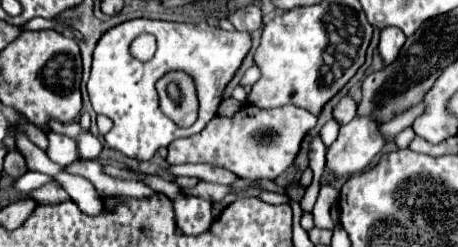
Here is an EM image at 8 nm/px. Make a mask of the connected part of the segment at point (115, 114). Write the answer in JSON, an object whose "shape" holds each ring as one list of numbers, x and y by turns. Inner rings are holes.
{"shape":[[136,18,110,28,94,50,92,72,88,80,88,96,96,114,106,114,114,126,104,136,106,144,128,158,150,160,158,148,168,146,172,140,190,136,188,128,178,128,158,106,156,82,172,70,182,70,194,78,198,94,198,116,216,116,222,102,222,92,232,80,234,72,240,68,246,52,250,50,250,34,246,32,226,32,208,24,178,24,164,20],[142,32,154,34,158,40,158,50,150,62,140,62,130,54,130,44]]}

